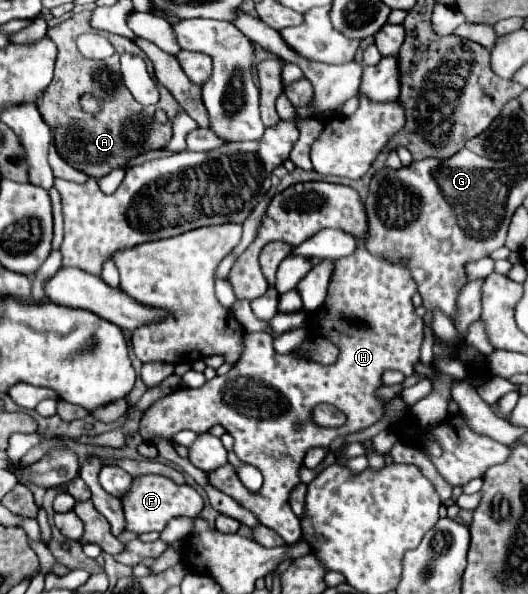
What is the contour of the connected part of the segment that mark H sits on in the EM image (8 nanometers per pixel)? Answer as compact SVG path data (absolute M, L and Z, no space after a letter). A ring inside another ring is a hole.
M356 238L356 250L350 256L336 260L336 270L330 278L324 304L308 316L308 324L312 324L310 336L312 338L328 338L340 350L340 354L338 354L340 360L324 366L314 360L298 358L296 354L280 356L278 352L274 352L274 348L270 344L270 339L273 339L271 335L265 332L245 332L242 356L230 368L228 374L214 376L202 388L180 388L160 400L156 400L142 414L138 434L142 436L144 442L152 442L154 438L172 438L174 434L178 434L180 430L186 430L186 428L194 430L194 432L206 432L208 428L212 428L216 424L224 426L224 430L228 434L232 434L232 438L234 438L233 451L242 462L248 462L248 464L260 468L260 472L264 476L264 484L258 492L248 490L244 484L240 484L236 470L230 463L210 472L210 482L220 492L232 496L240 506L250 510L264 526L278 532L288 544L300 540L302 538L300 520L292 512L292 508L288 504L288 496L290 496L290 490L300 482L298 470L302 468L306 450L312 446L328 448L336 436L364 430L382 418L384 402L378 402L378 398L376 398L376 388L382 386L382 382L380 382L382 372L398 370L406 377L415 372L414 365L420 359L420 348L424 342L424 322L414 314L414 306L412 306L412 296L416 294L416 288L418 288L418 284L412 278L412 272L406 264L400 264L400 262L388 260L384 256L376 256L376 254L368 252L366 240ZM324 402L340 408L348 416L348 422L342 428L322 428L316 422L312 422L312 410Z

